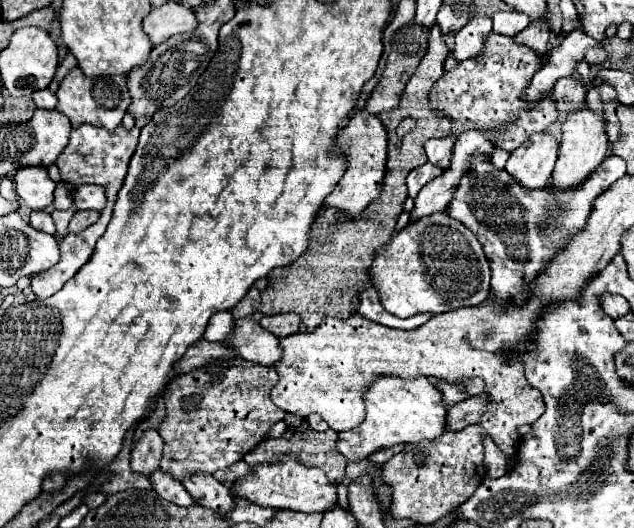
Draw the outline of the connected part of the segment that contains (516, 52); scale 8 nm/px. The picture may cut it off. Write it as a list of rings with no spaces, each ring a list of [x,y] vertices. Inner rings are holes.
[[[490,33],[485,47],[473,59],[461,61],[453,71],[445,73],[431,89],[431,105],[443,109],[453,119],[453,135],[459,135],[467,129],[479,131],[507,127],[507,131],[497,139],[497,147],[505,151],[515,151],[521,147],[531,133],[547,133],[549,125],[555,123],[557,111],[551,103],[551,95],[545,95],[535,109],[527,109],[521,101],[525,85],[531,81],[539,63],[547,59],[545,55],[535,55],[529,47],[513,43],[511,37]]]

